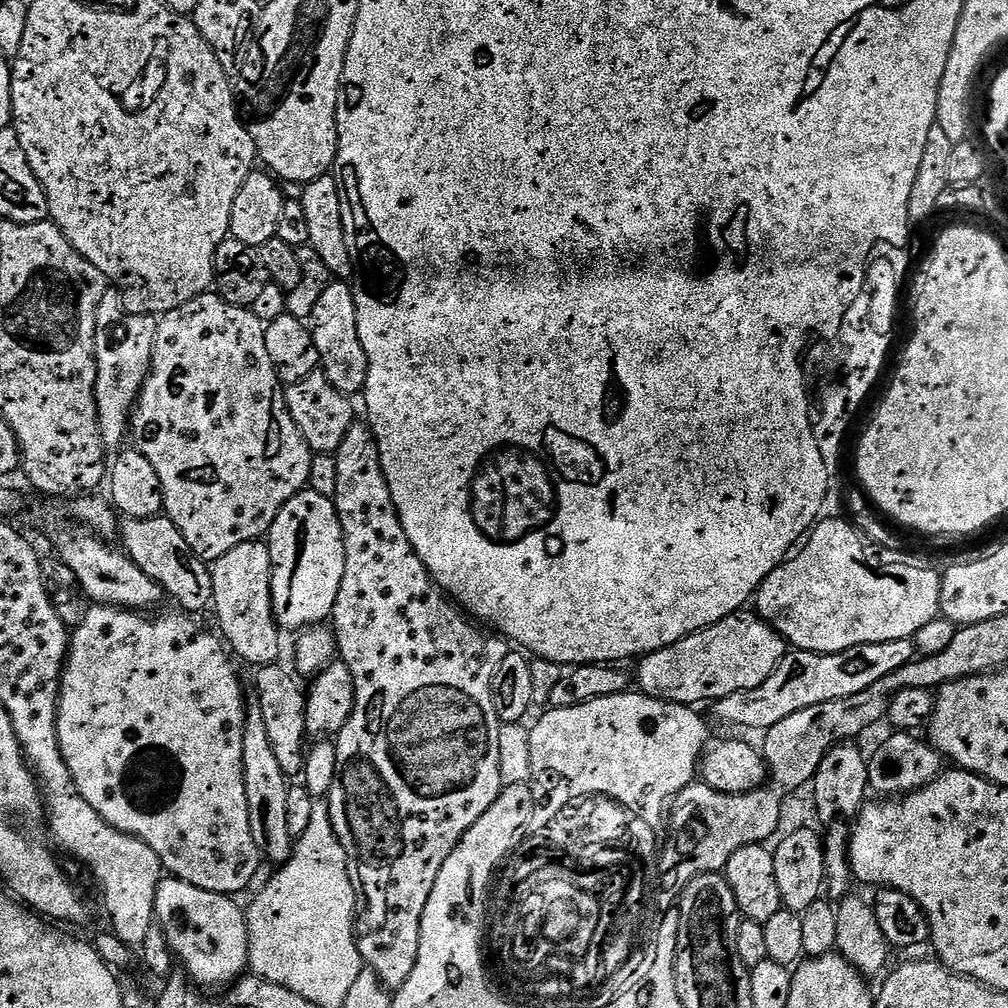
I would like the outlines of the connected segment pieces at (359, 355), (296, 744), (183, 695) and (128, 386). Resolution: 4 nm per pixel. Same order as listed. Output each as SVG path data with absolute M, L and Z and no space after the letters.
M348 282L332 283L320 291L310 319L310 331L320 355L320 368L324 376L339 392L352 398L355 397L355 392L357 395L364 391L364 383L368 377L368 359L358 338L358 310L353 285Z
M277 662L255 669L256 692L254 696L262 706L262 718L266 721L266 734L270 738L270 746L274 749L274 758L278 758L278 766L282 766L285 776L295 778L304 771L308 701L305 685L300 685L301 681L291 671L288 673L282 665L283 663Z
M92 606L83 613L83 616L74 628L70 636L68 646L68 659L64 662L64 672L60 675L60 701L56 703L56 725L58 726L58 746L62 750L62 758L66 762L66 766L70 770L70 774L74 778L74 782L78 786L80 796L86 798L86 802L90 802L90 806L94 806L94 810L98 810L98 814L110 826L114 826L118 830L122 830L131 836L137 836L142 842L146 842L146 846L150 846L150 850L154 850L154 854L158 854L161 865L165 869L168 868L173 877L178 880L185 880L194 886L198 886L202 890L210 890L217 892L223 896L232 896L236 892L243 893L247 889L250 878L254 878L254 870L258 870L258 866L262 862L262 857L258 846L254 842L254 838L250 834L250 810L246 806L246 786L244 785L244 767L242 766L242 734L244 733L244 713L246 711L246 695L240 689L240 680L236 677L236 672L232 669L232 664L228 661L229 653L226 651L225 645L222 643L219 635L207 632L204 628L199 628L195 624L191 615L185 614L183 611L168 612L165 616L156 616L151 620L151 615L141 614L136 610L127 608L114 608L111 606Z
M110 290L102 298L98 306L96 319L96 420L100 424L100 438L109 449L119 449L120 443L126 440L130 432L130 413L136 406L140 389L152 369L152 351L156 337L155 316L135 316L124 309L122 296L119 291Z

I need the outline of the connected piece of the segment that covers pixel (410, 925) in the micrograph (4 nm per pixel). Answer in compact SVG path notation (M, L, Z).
M352 423L350 430L346 430L342 438L342 446L334 455L338 466L338 486L334 503L344 531L346 574L338 590L338 598L334 602L330 624L334 629L339 659L350 670L356 687L354 710L346 726L342 726L342 730L335 737L334 743L338 758L338 784L341 789L344 787L344 796L348 799L348 832L352 835L350 848L354 853L354 872L358 877L359 887L362 889L362 907L359 909L355 926L356 945L360 951L361 961L380 975L380 982L385 988L395 990L404 985L406 978L410 978L418 962L422 914L426 910L430 890L434 890L434 882L438 882L438 870L442 870L442 862L450 858L452 851L460 845L461 838L470 830L470 826L474 826L474 822L478 822L478 818L482 818L482 814L486 814L486 810L494 806L494 802L500 797L505 787L500 769L501 722L492 701L492 679L502 658L508 656L510 644L505 637L495 631L485 630L479 623L469 619L449 599L444 589L433 580L428 568L420 561L420 555L414 550L414 546L410 546L406 538L406 530L402 530L402 522L396 513L390 486L384 477L376 436L367 423Z

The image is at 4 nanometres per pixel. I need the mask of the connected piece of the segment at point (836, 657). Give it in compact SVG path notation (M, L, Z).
M915 639L891 640L877 644L854 646L845 652L802 652L789 651L780 659L779 666L762 682L762 686L754 686L754 690L742 690L738 694L730 694L730 698L722 698L711 705L712 712L724 724L732 728L780 728L782 718L790 718L790 714L798 714L798 710L807 710L809 706L818 706L822 702L834 702L834 698L850 698L850 694L862 694L874 682L882 682L886 674L894 674L894 670L902 670L902 666L917 659Z

